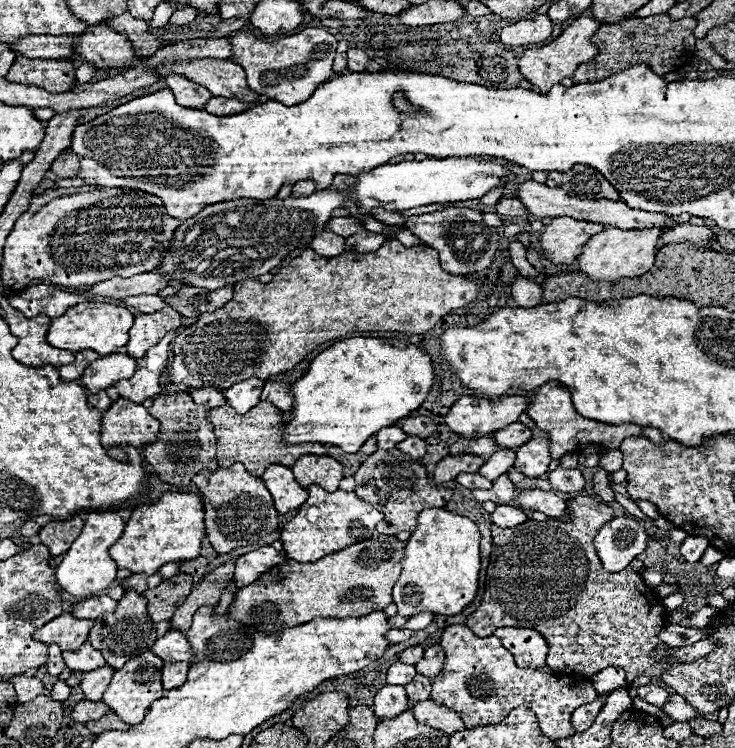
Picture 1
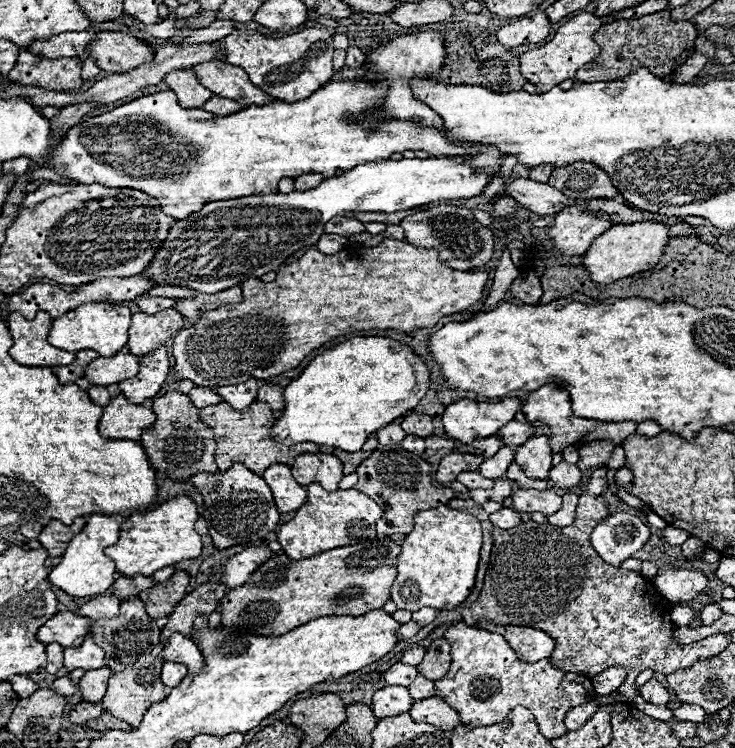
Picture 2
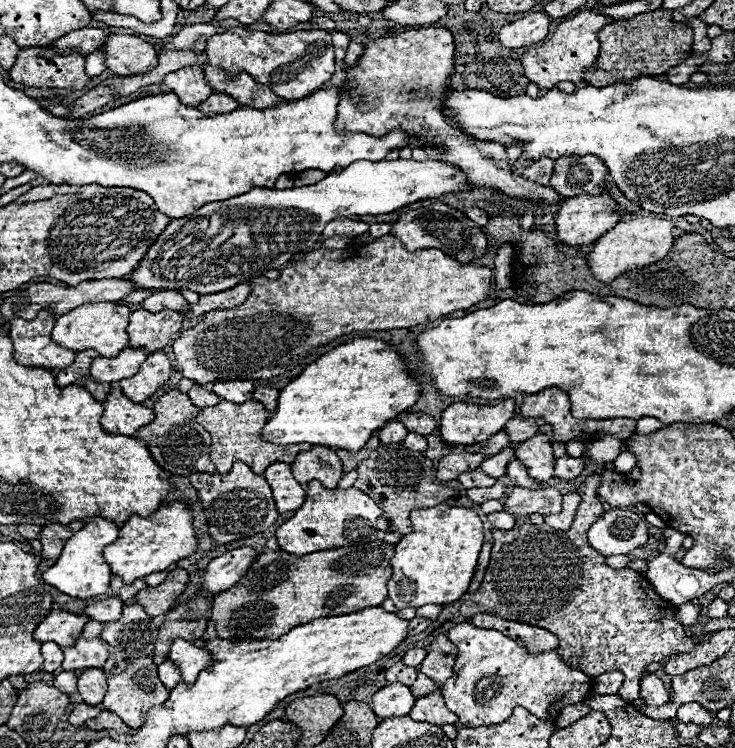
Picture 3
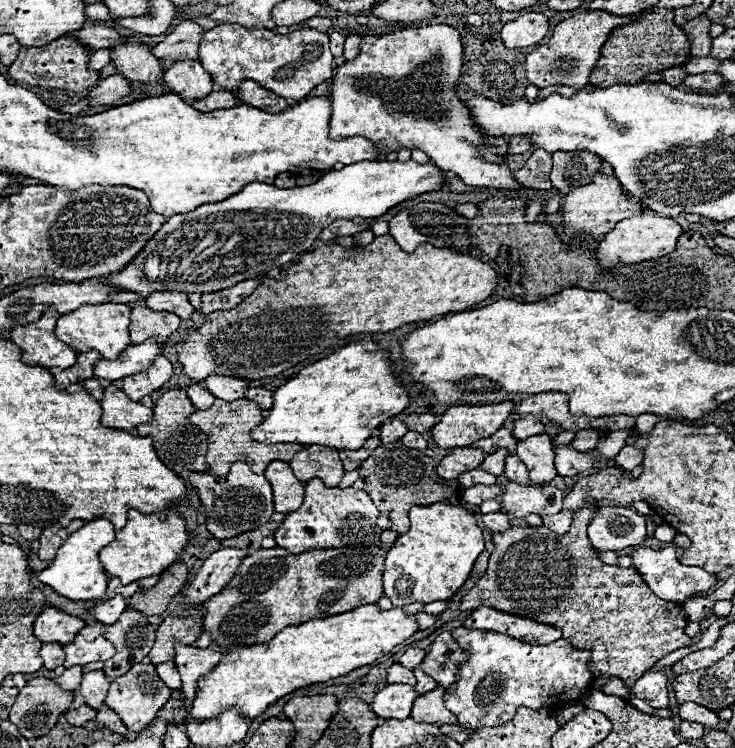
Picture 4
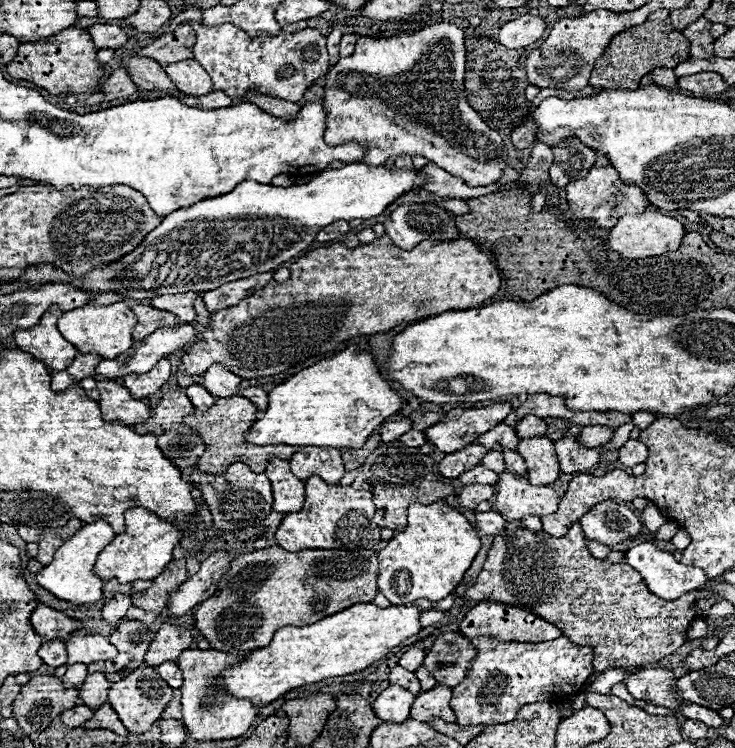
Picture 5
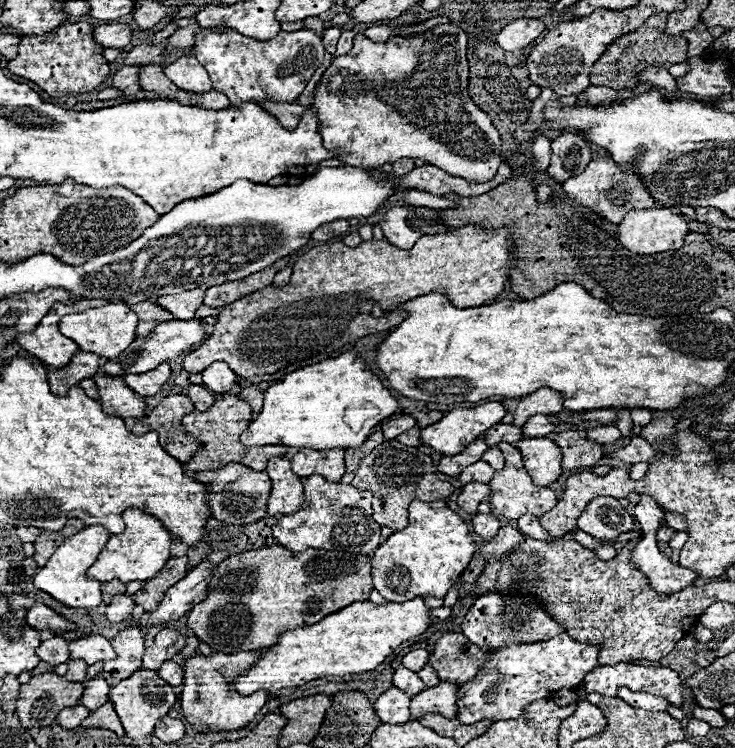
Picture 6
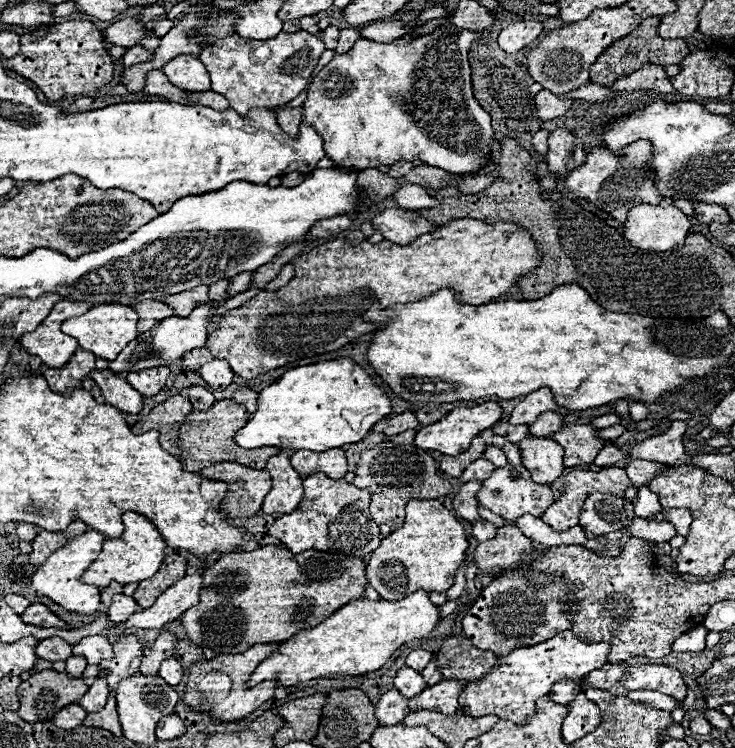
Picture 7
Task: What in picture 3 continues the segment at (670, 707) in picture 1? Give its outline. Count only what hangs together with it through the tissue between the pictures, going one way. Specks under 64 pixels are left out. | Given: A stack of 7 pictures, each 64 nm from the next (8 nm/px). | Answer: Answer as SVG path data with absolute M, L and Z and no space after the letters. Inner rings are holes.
M684 704L678 708L678 722L692 722L692 724L700 724L700 726L708 726L712 722L712 714L702 708L700 704Z

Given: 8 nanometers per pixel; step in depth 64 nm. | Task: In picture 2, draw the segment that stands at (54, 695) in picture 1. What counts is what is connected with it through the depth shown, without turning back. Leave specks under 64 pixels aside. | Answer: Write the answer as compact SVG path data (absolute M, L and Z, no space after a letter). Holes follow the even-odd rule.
M62 676L62 678L56 678L52 688L54 688L54 692L58 692L58 696L66 696L68 698L68 696L72 696L76 692L78 686L74 686L68 676Z

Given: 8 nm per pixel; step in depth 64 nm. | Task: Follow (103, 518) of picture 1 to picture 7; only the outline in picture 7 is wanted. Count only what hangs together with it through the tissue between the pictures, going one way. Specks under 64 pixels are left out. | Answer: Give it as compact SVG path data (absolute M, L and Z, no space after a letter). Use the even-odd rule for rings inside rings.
M86 530L84 534L78 534L76 538L72 538L66 546L58 548L56 552L52 552L50 558L42 566L38 566L36 574L32 576L34 590L40 596L52 598L56 604L60 604L62 608L66 608L70 612L78 612L78 614L94 614L94 612L98 612L98 608L100 608L100 588L96 588L92 584L84 584L80 580L80 576L96 560L98 552L102 550L104 540L106 538L100 532Z

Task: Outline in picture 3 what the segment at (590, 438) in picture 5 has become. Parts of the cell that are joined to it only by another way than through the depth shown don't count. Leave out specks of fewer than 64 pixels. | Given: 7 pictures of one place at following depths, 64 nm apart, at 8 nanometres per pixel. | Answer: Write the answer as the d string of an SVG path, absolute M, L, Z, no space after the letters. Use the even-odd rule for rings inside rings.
M576 438L576 440L566 442L566 454L568 454L568 456L582 456L586 444L588 444L588 442L582 440L582 438Z

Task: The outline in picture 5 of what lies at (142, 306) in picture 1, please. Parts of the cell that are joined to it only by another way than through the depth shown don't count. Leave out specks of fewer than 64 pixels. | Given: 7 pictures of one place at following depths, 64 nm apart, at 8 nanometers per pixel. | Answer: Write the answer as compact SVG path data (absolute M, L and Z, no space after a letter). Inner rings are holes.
M198 292L164 294L164 296L154 296L150 304L154 304L154 308L166 308L166 312L174 312L180 322L192 322L192 320L196 320L194 300L198 296L200 296Z

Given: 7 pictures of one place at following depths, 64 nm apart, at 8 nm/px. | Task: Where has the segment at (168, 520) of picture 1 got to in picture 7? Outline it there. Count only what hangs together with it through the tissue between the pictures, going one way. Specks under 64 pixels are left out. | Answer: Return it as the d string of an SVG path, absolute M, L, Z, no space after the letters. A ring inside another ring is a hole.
M126 512L122 514L122 522L126 526L124 534L118 538L110 538L104 542L102 552L98 554L98 558L94 560L94 564L82 574L82 580L86 584L94 584L98 588L106 588L112 580L120 582L120 584L128 584L128 582L142 582L152 578L158 568L160 562L164 560L164 550L166 550L166 542L162 540L162 534L158 532L158 528L142 514L134 514L134 512Z

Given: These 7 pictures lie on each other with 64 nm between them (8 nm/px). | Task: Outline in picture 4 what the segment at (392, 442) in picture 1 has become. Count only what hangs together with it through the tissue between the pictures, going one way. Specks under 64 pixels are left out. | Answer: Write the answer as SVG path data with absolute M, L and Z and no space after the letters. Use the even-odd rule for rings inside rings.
M392 418L392 420L388 420L386 424L380 426L380 440L382 440L382 444L398 442L406 432L408 432L408 426L402 420Z

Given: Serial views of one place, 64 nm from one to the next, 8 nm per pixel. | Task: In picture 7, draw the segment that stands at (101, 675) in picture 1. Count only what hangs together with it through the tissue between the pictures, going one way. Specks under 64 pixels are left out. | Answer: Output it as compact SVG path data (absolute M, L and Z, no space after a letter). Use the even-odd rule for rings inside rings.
M96 678L88 692L78 700L78 704L82 704L86 708L86 712L98 712L98 708L104 708L106 706L106 700L110 696L110 688L106 684L106 680L102 678Z

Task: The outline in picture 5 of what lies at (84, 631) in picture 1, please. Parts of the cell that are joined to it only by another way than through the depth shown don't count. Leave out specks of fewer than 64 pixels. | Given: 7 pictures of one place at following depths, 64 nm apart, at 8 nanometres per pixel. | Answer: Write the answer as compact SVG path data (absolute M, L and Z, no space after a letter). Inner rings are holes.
M38 604L30 622L44 640L68 640L70 634L84 626L80 620L74 620L46 604Z

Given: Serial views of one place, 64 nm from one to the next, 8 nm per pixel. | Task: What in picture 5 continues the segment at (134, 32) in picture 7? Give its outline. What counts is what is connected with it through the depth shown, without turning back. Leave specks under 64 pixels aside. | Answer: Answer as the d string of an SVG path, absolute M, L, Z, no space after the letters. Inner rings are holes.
M92 24L86 28L94 46L96 48L122 48L128 40L124 28L120 26L114 26L114 24Z

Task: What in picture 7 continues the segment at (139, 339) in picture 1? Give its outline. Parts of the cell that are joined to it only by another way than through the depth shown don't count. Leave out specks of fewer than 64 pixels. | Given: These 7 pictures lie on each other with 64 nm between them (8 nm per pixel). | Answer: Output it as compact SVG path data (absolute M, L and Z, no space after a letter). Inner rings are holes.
M142 300L140 304L134 306L134 310L140 316L138 332L148 332L154 324L158 324L158 320L164 320L166 316L174 316L174 310L158 300Z

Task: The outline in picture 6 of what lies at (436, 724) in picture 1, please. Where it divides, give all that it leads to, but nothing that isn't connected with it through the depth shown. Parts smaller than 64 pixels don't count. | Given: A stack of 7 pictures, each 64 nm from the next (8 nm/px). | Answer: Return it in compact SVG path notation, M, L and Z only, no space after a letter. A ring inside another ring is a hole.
M440 682L438 686L426 688L410 702L410 714L418 720L424 714L442 714L450 720L456 718L456 684Z

